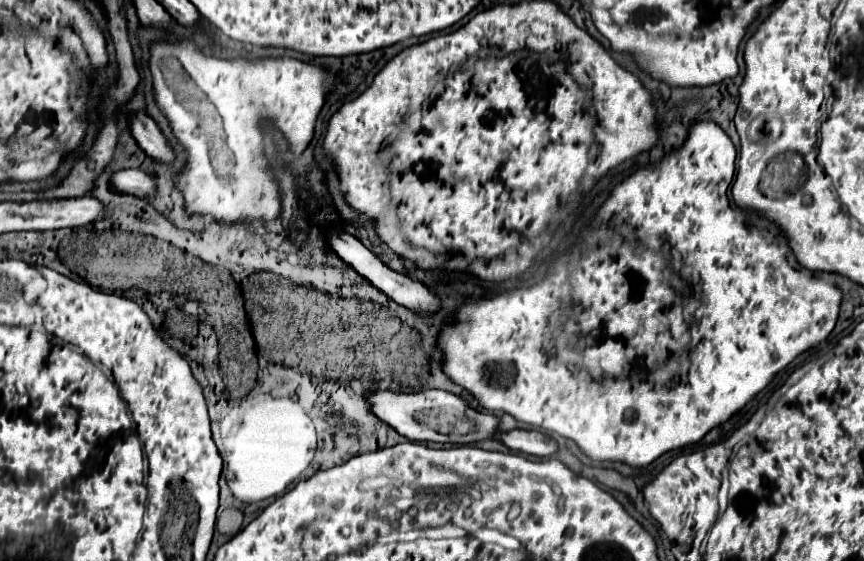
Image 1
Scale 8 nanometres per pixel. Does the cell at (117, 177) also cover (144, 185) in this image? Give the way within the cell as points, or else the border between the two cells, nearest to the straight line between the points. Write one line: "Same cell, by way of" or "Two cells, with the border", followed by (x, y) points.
Same cell, by way of (131, 181)

